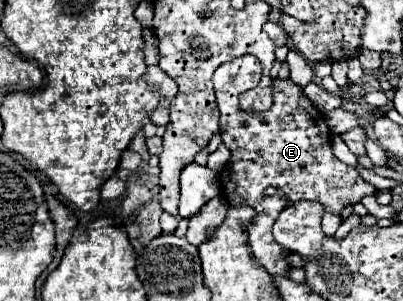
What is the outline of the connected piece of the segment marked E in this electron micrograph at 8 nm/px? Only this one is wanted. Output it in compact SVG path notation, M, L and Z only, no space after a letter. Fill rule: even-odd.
M273 78L271 82L273 82L273 106L267 112L245 112L239 108L239 102L229 102L229 100L217 102L221 112L221 118L219 118L221 138L223 138L223 144L231 150L231 160L221 170L221 192L233 204L249 204L255 208L257 212L255 220L253 224L249 224L249 246L257 262L261 262L271 276L285 276L289 268L285 260L287 252L281 250L281 246L277 246L271 234L273 222L277 220L279 212L285 208L285 200L281 200L281 196L287 196L293 202L317 200L325 206L327 212L341 212L347 204L357 204L363 196L375 194L377 188L365 182L357 168L339 162L333 156L333 150L329 146L329 128L325 124L325 116L307 98L307 94L291 78L285 78L285 80ZM267 186L279 188L281 196L265 196L263 192Z

